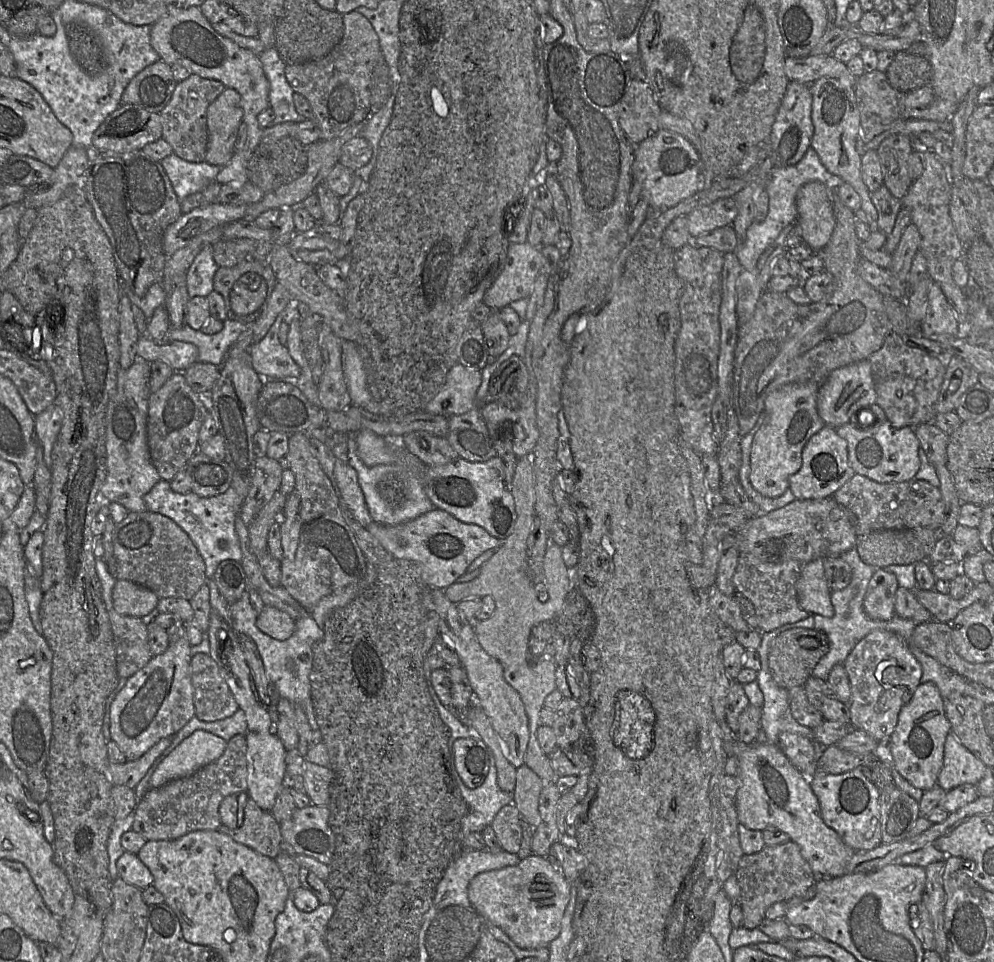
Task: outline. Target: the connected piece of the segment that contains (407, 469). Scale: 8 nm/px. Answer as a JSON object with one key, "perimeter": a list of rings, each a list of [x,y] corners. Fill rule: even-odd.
{"perimeter":[[[348,434],[347,436],[349,439],[348,464],[357,473],[372,521],[397,525],[414,520],[436,508],[428,498],[423,484],[426,466],[417,457],[408,453],[394,464],[368,467],[357,455],[355,435]]]}

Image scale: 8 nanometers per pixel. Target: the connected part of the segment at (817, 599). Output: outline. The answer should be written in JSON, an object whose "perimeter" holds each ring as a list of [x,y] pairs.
{"perimeter":[[[824,558],[802,564],[801,575],[796,584],[799,605],[810,614],[825,617],[834,615],[831,589],[825,576]]]}

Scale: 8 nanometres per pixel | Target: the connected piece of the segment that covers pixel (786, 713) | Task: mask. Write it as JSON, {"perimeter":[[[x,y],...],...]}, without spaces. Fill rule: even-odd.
{"perimeter":[[[780,628],[775,629],[770,632],[763,632],[762,633],[762,640],[760,646],[756,649],[761,662],[761,668],[757,672],[757,683],[759,685],[759,688],[761,689],[764,697],[764,703],[761,708],[762,710],[762,716],[761,716],[761,729],[765,734],[766,737],[766,743],[777,745],[779,741],[779,736],[784,732],[791,732],[798,735],[801,735],[803,737],[806,737],[808,740],[811,741],[813,747],[814,747],[814,759],[813,761],[808,765],[806,769],[803,771],[800,771],[803,773],[805,777],[813,777],[815,775],[817,763],[819,759],[821,758],[823,751],[826,747],[821,745],[818,741],[815,740],[812,729],[807,728],[805,726],[800,725],[792,716],[790,706],[789,706],[789,696],[788,696],[788,690],[785,690],[781,687],[778,687],[770,674],[769,666],[768,666],[768,653],[769,648],[772,643],[772,641],[780,634]]]}

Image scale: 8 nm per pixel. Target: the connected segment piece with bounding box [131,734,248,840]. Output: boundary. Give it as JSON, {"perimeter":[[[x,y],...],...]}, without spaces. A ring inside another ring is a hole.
{"perimeter":[[[244,734],[227,741],[224,753],[214,762],[204,766],[192,775],[172,780],[158,788],[149,789],[134,811],[132,831],[145,840],[175,840],[196,830],[218,830],[221,825],[219,805],[222,800],[236,793],[247,791],[247,742]]]}

